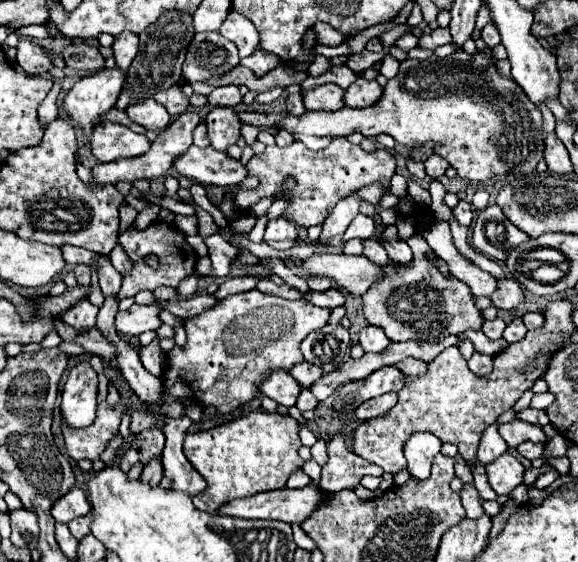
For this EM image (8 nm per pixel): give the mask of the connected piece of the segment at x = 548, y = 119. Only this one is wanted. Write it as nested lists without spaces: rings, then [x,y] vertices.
[[[537,105],[538,109],[541,111],[543,116],[542,130],[544,133],[549,134],[555,130],[555,116],[552,114],[551,110],[546,105]]]

